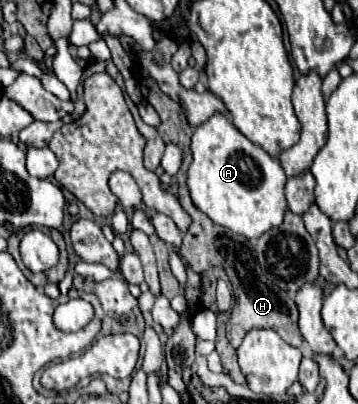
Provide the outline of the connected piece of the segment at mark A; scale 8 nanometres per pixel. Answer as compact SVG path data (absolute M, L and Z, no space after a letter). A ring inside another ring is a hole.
M214 113L208 121L198 125L192 131L190 141L192 151L192 163L188 167L188 187L190 195L194 195L194 205L206 213L214 223L228 227L230 231L236 231L238 235L244 235L248 239L260 237L264 231L278 227L282 223L284 211L286 211L286 197L284 197L284 183L286 173L278 159L270 157L264 149L250 143L230 121L224 113Z

